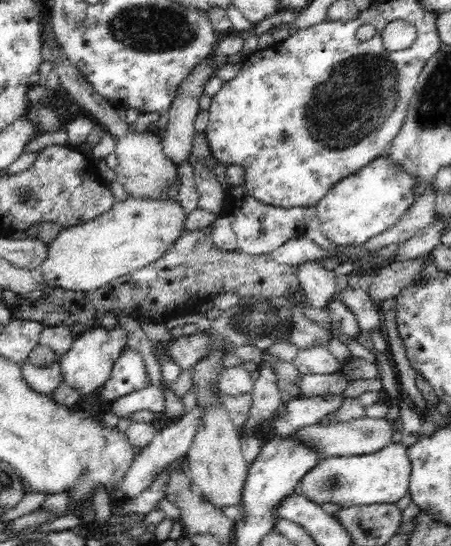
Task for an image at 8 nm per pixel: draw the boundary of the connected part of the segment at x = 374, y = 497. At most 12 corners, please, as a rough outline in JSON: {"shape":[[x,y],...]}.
{"shape":[[408,448],[324,457],[298,490],[332,515],[398,502]]}

